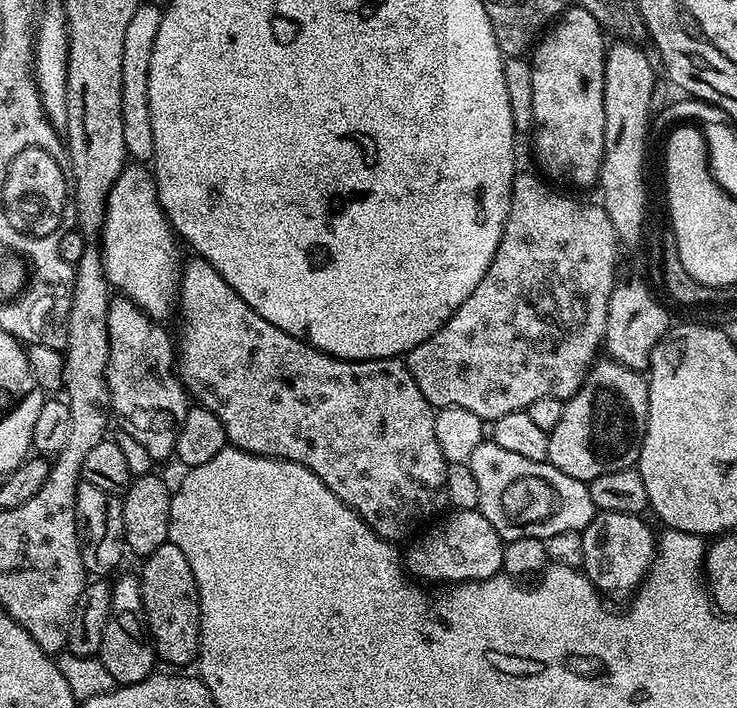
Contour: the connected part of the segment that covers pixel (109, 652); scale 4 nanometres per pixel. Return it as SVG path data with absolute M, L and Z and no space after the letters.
M139 575L124 576L117 584L111 585L112 613L106 622L106 630L102 634L99 660L110 670L115 683L133 684L142 682L153 675L155 664L158 664L156 646L148 633L148 619L142 602Z

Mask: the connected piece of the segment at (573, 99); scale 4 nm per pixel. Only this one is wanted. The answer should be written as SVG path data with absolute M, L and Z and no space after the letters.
M569 6L561 14L559 20L555 21L545 31L542 39L535 45L530 60L533 72L533 125L534 135L536 134L536 156L540 164L552 176L560 180L569 180L580 188L588 188L597 183L600 179L600 163L604 157L604 53L606 51L606 36L602 31L598 18L590 14L590 10L579 6Z

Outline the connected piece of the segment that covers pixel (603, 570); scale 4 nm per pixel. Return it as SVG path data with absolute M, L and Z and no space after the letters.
M597 511L596 517L584 527L584 531L579 537L579 540L581 539L580 552L584 555L582 571L591 580L597 592L605 597L628 595L628 597L631 597L639 589L640 585L644 583L648 570L652 567L652 562L658 555L657 537L654 532L652 536L652 528L643 520L644 518L643 515L630 512Z

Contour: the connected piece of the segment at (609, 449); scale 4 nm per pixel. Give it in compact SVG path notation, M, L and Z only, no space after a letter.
M598 362L592 366L583 386L569 400L564 401L558 426L554 426L554 430L548 433L547 463L562 470L562 474L570 474L570 478L578 478L585 482L602 478L602 474L614 474L614 470L633 467L640 459L640 447L646 434L647 379L624 364L607 363Z

